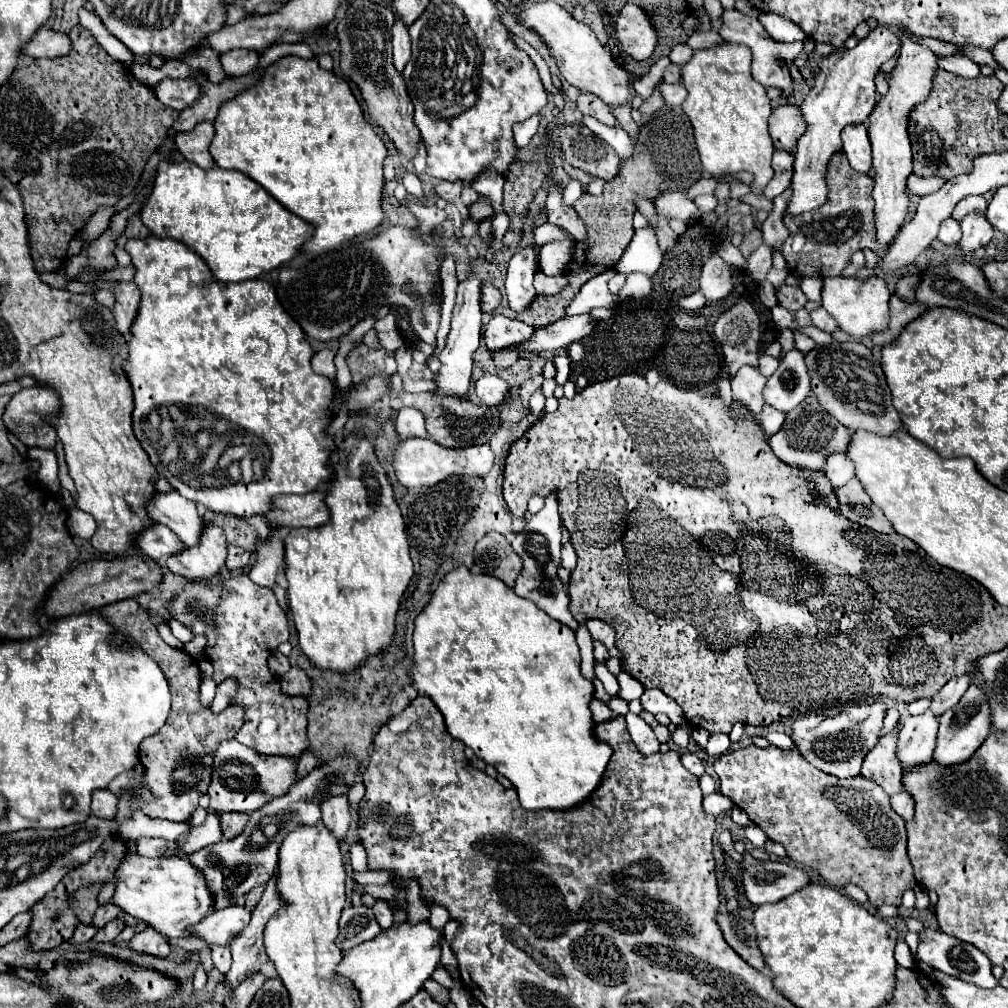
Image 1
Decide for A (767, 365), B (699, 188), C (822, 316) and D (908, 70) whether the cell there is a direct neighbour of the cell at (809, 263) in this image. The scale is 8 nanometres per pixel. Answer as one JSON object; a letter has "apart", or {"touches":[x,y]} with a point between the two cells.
{"A":"apart","B":"apart","C":"apart","D":{"touches":[874,213]}}

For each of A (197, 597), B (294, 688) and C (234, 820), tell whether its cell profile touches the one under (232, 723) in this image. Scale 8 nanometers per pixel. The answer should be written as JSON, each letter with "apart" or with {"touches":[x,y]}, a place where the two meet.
{"A":{"touches":[242,717]},"B":"apart","C":"apart"}

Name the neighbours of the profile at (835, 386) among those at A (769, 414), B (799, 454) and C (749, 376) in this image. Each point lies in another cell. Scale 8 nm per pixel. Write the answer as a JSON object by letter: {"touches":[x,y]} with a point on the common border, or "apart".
{"A":"apart","B":{"touches":[831,414]},"C":"apart"}

